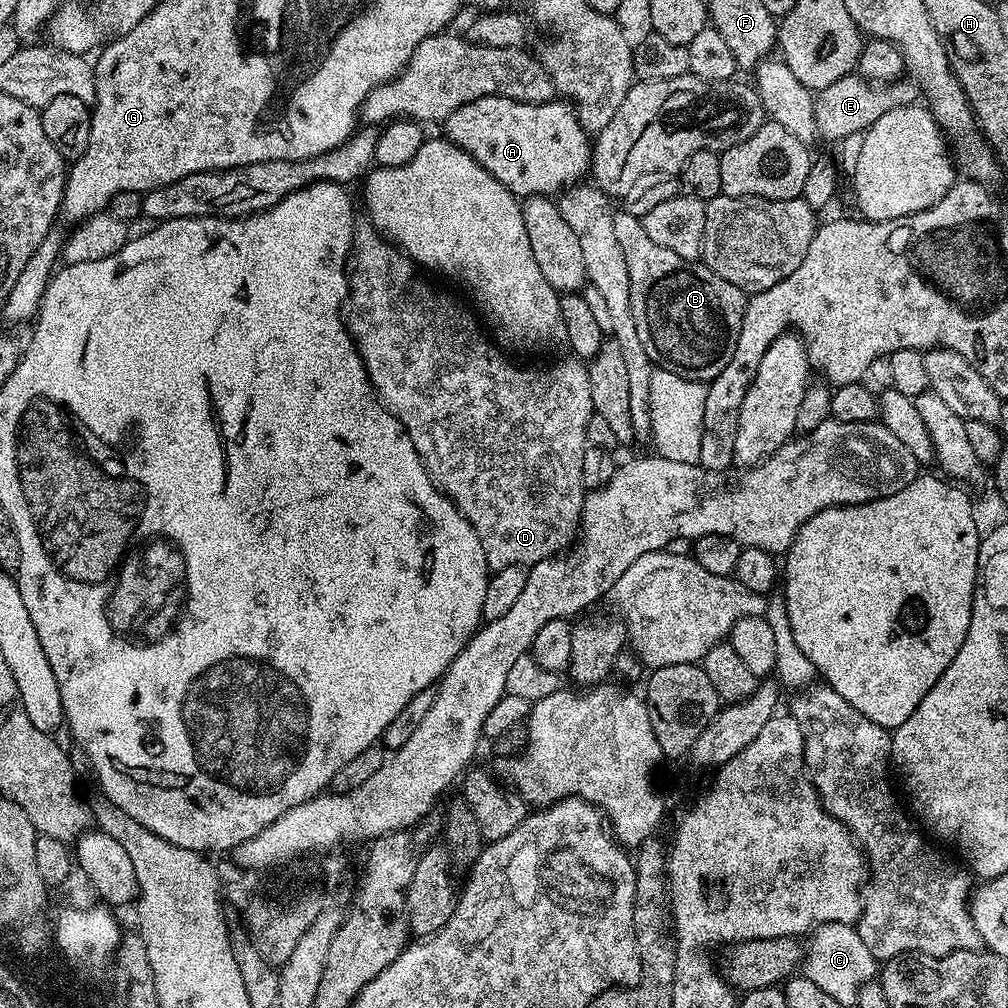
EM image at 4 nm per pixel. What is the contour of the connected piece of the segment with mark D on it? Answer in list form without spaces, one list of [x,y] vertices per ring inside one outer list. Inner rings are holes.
[[[367,231],[361,236],[359,233],[355,237],[354,251],[350,256],[354,271],[351,273],[348,285],[346,323],[348,333],[352,335],[352,341],[356,343],[364,368],[368,372],[368,381],[376,389],[380,403],[400,420],[400,425],[410,434],[418,454],[424,460],[424,469],[432,475],[436,487],[456,505],[457,510],[467,518],[472,529],[478,534],[478,542],[482,542],[482,550],[486,554],[489,569],[495,570],[515,564],[531,566],[543,560],[551,560],[565,550],[571,549],[577,543],[580,535],[580,519],[586,495],[582,478],[582,458],[584,449],[589,447],[586,426],[594,415],[590,398],[588,364],[579,358],[567,358],[568,360],[556,360],[553,364],[546,365],[545,368],[515,368],[504,357],[507,355],[489,337],[488,341],[480,333],[481,321],[474,315],[471,307],[463,308],[454,297],[447,296],[446,293],[439,292],[436,288],[431,288],[422,277],[416,276],[417,265],[409,260],[399,248],[393,246],[385,237],[375,231]]]

